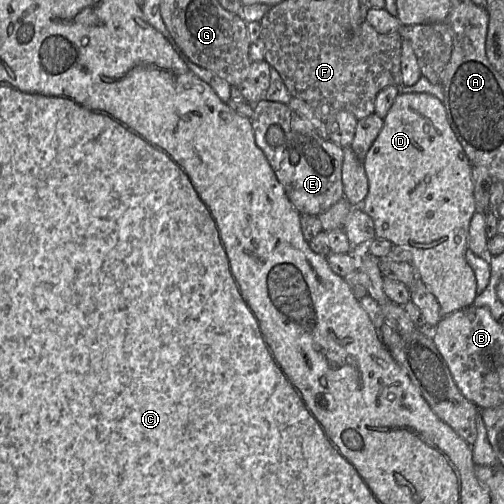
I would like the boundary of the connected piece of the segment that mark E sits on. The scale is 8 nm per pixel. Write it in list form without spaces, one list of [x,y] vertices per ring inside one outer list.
[[[260,99],[250,118],[255,143],[262,150],[286,195],[299,214],[318,216],[344,198],[343,147],[323,139],[287,104]]]

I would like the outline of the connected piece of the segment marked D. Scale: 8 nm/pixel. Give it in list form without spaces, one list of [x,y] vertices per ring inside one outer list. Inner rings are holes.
[[[399,93],[362,163],[368,180],[368,193],[360,207],[372,218],[375,237],[410,250],[412,265],[436,297],[442,317],[473,305],[477,282],[465,258],[470,221],[476,212],[473,166],[450,127],[443,102],[428,93]]]

